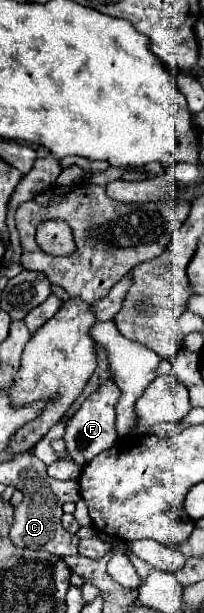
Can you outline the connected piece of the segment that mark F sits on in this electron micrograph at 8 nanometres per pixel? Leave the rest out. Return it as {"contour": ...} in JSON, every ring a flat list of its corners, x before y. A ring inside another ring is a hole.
{"contour":[[106,380,106,384,102,388,98,388,94,394,90,394,84,400,84,404,76,410,76,414,68,420,62,440,66,442,70,456,80,466,86,466,94,456,112,448,114,442,118,440,118,434,116,434,116,402,118,402,118,398,120,398,120,388,116,388,116,384,112,380]]}

